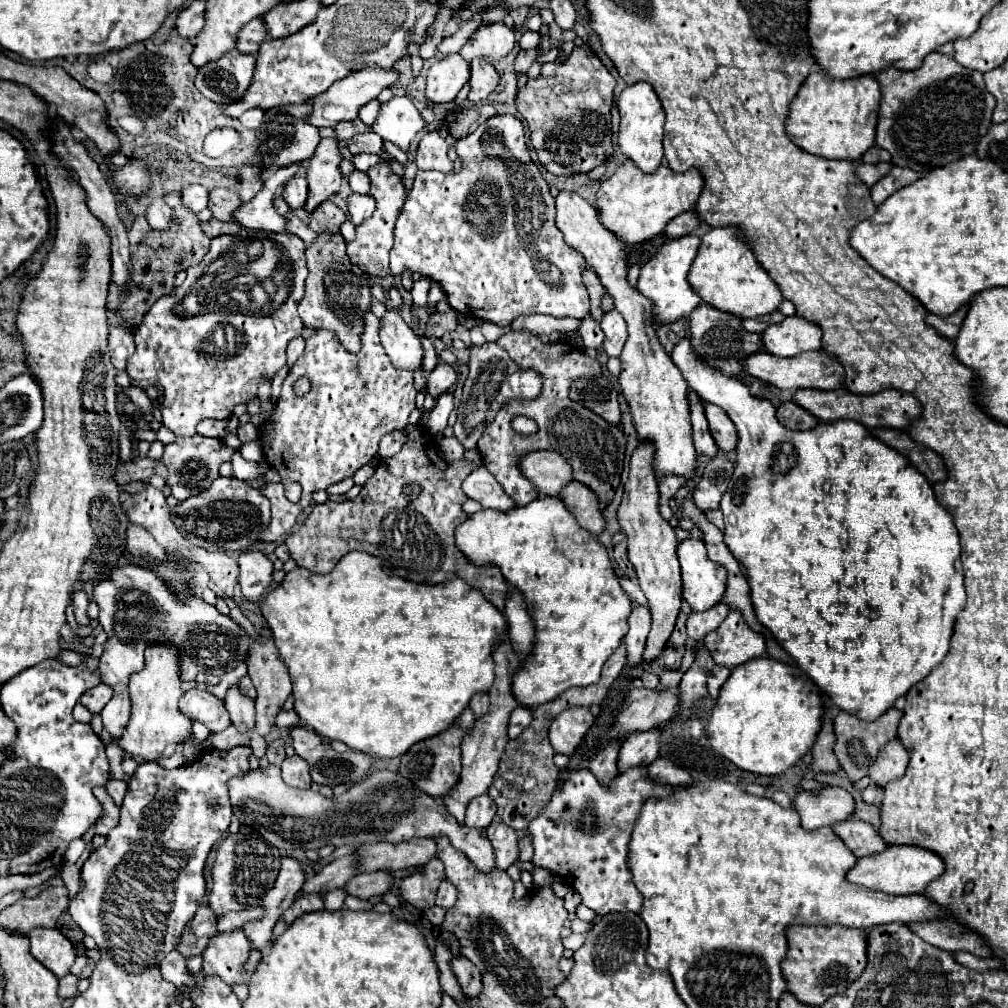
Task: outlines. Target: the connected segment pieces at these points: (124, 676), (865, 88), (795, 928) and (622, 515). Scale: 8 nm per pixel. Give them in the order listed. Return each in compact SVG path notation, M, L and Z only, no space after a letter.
M133 563L115 567L107 579L93 587L93 601L99 605L99 625L109 635L103 645L103 655L99 663L99 673L105 685L109 685L115 695L101 711L103 725L111 733L113 743L123 733L129 719L129 675L143 667L145 645L157 641L171 641L181 651L181 677L183 681L195 679L199 673L213 673L221 677L223 673L245 663L251 637L227 615L221 615L213 605L199 597L191 597L181 603L177 595L151 571Z
M815 71L803 81L801 89L791 101L787 115L787 135L791 135L795 145L811 155L857 161L869 147L875 145L879 101L881 91L873 75L837 81L827 79L821 75L821 71Z
M791 925L787 929L787 955L781 971L787 991L803 1005L821 1007L829 997L843 993L853 983L867 963L867 939L861 929L839 925Z
M639 443L639 447L631 455L631 471L625 483L623 501L619 505L619 525L623 527L629 549L627 557L637 573L641 591L649 601L651 611L651 631L645 645L643 661L651 663L661 655L665 649L679 615L681 605L681 567L677 559L677 537L675 529L659 515L659 491L657 491L657 477L653 473L653 447L649 443Z

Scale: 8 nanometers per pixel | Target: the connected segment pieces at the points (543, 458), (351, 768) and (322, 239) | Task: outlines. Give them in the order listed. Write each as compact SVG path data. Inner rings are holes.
M531 451L519 459L519 469L533 483L539 497L555 497L573 479L571 465L555 451Z
M299 725L299 727L291 727L291 733L293 737L293 747L295 747L295 753L307 761L309 765L309 773L311 773L311 779L317 783L317 785L329 785L329 787L335 787L339 783L343 785L351 785L351 783L357 783L359 779L363 779L369 771L369 767L373 765L373 757L365 755L365 753L359 753L359 751L345 751L345 753L337 753L331 749L329 741L321 739L313 729L305 727L305 725Z
M319 233L319 237L307 245L307 281L305 295L299 301L299 315L309 329L329 329L337 333L339 341L347 347L347 351L359 351L363 321L361 313L369 311L371 293L369 283L363 277L359 267L349 263L345 255L345 239L341 233Z

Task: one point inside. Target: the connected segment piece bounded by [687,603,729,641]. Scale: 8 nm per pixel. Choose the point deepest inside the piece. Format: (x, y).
(699, 624)

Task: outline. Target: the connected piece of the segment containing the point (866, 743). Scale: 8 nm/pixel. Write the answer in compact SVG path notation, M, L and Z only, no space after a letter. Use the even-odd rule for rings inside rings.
M891 707L885 715L881 715L877 721L873 723L863 723L859 721L857 717L845 713L845 711L839 711L833 719L835 723L835 735L837 735L837 743L835 743L835 755L841 763L841 767L845 769L847 777L851 781L859 781L867 775L871 763L875 761L875 755L881 751L881 747L885 743L889 743L891 739L897 737L897 725L899 725L899 719L901 719L901 711L897 711L895 707Z

